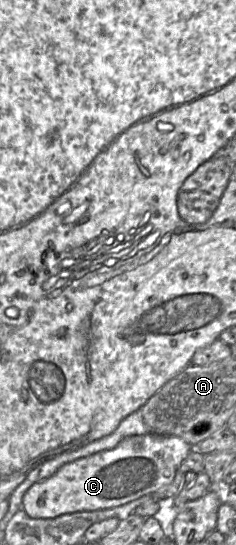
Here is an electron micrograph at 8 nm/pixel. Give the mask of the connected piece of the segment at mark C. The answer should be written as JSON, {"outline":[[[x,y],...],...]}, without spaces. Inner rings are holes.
{"outline":[[[128,436],[116,447],[68,463],[51,477],[33,484],[25,492],[21,508],[37,519],[126,504],[169,485],[191,450],[192,445],[177,436]]]}

